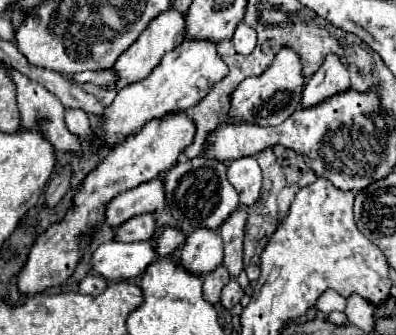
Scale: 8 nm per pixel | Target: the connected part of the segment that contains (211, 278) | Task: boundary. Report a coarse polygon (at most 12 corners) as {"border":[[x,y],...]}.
{"border":[[226,267],[206,273],[204,297],[218,303],[222,287],[230,281]]}

